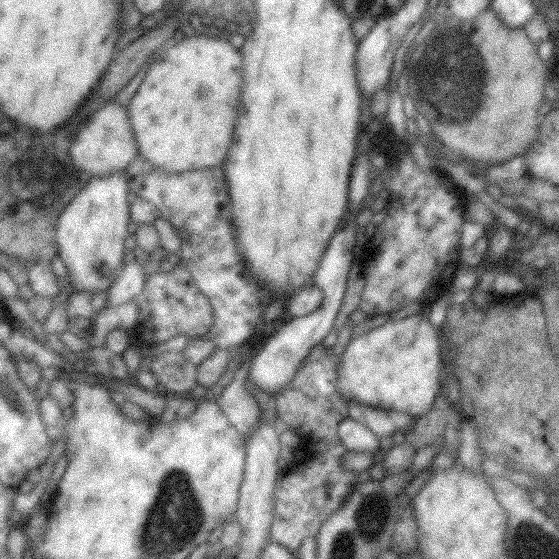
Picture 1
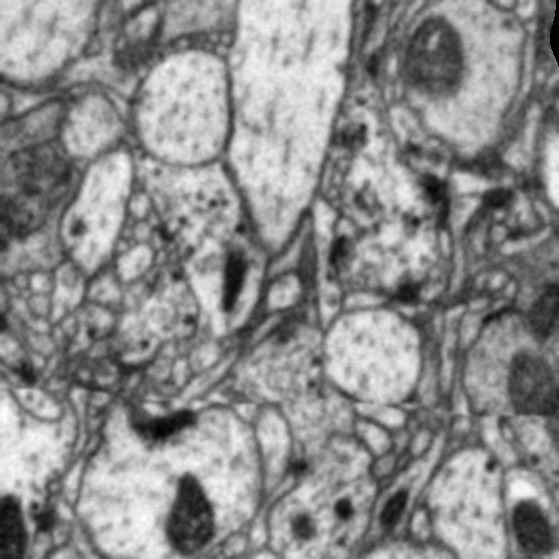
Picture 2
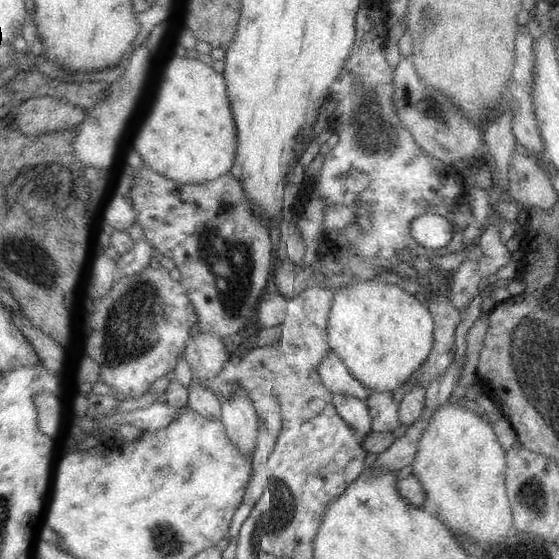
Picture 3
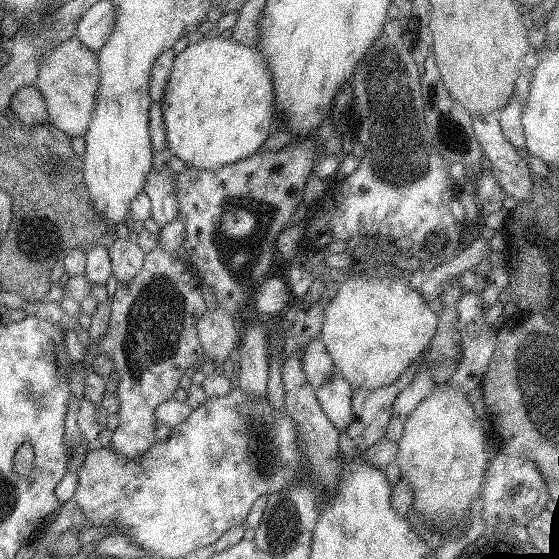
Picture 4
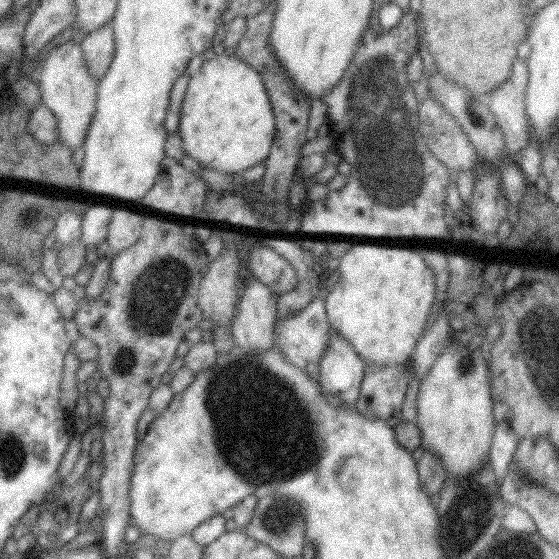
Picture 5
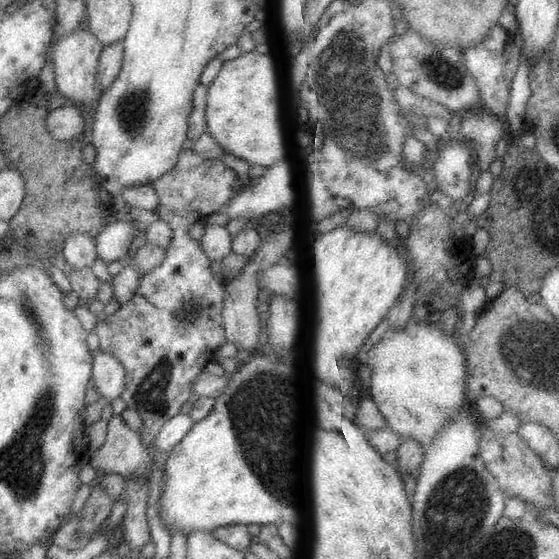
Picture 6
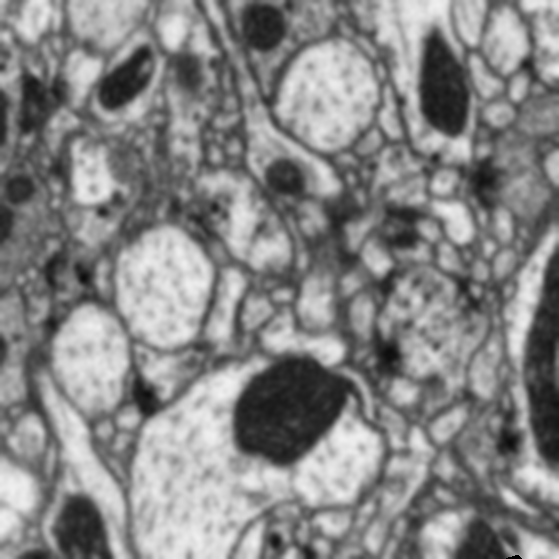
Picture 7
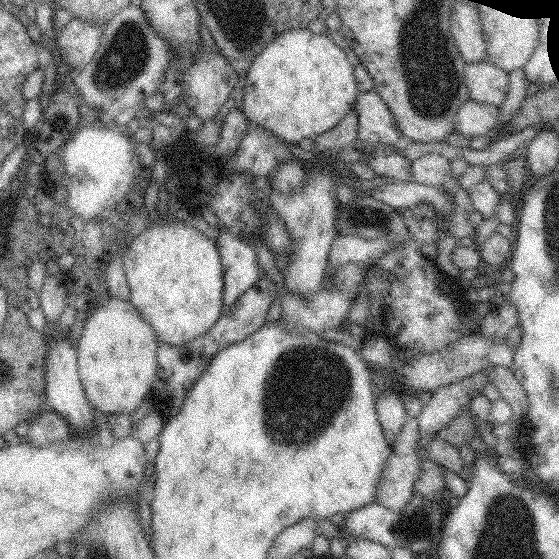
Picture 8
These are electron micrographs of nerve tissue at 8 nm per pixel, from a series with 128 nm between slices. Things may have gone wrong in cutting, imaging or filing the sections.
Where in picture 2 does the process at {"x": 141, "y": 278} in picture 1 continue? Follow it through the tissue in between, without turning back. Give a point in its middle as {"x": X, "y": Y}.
{"x": 136, "y": 262}

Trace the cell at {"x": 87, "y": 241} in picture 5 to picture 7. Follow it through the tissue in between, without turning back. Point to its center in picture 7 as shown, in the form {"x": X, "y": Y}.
{"x": 456, "y": 217}

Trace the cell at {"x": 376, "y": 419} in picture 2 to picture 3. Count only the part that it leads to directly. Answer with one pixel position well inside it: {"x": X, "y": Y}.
{"x": 334, "y": 376}

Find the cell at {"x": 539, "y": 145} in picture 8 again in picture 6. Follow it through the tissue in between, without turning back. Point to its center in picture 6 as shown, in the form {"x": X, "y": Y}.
{"x": 2, "y": 194}

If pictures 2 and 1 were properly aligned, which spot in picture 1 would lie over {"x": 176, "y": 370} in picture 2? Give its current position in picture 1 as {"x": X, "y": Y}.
{"x": 186, "y": 364}

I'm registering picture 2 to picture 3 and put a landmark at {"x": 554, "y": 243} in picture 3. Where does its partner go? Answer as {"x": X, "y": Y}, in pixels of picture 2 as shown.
{"x": 529, "y": 248}

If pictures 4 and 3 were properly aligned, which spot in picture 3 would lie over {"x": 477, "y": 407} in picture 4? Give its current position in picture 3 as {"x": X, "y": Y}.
{"x": 479, "y": 389}

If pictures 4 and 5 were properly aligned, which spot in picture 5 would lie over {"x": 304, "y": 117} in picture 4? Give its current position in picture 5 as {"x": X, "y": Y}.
{"x": 295, "y": 141}

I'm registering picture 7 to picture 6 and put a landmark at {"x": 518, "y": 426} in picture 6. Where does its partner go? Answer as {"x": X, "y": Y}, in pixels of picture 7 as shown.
{"x": 13, "y": 441}

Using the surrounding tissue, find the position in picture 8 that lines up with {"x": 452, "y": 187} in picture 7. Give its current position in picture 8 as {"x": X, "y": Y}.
{"x": 435, "y": 178}

